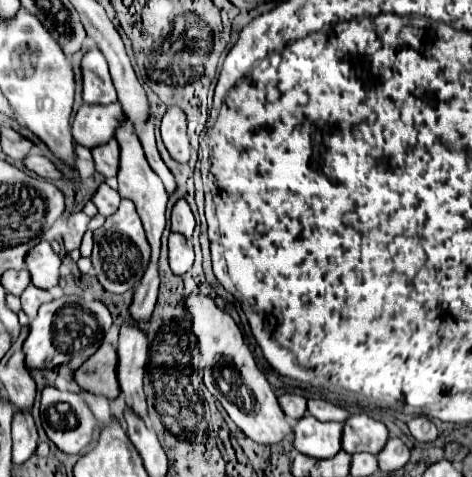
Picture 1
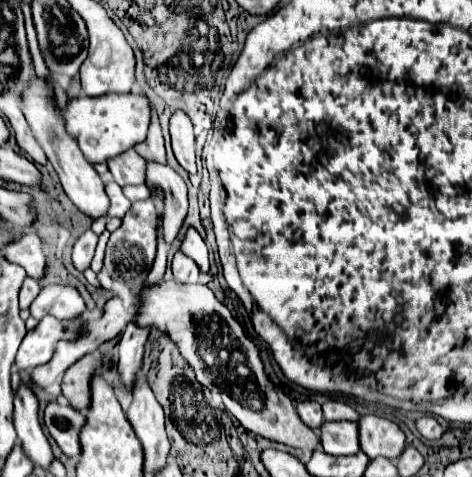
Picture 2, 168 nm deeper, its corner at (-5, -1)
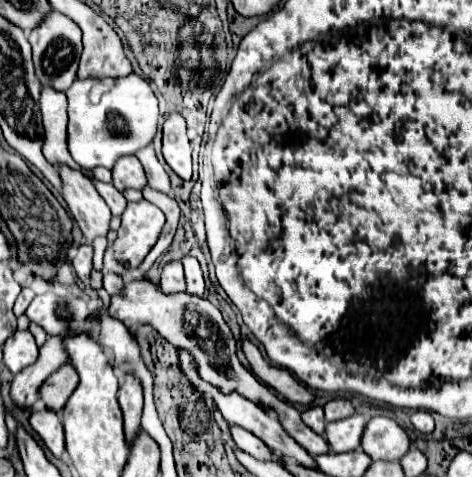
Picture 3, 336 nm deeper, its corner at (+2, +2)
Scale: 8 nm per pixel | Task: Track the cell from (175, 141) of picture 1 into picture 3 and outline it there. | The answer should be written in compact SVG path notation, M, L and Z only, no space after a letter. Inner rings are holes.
M177 112L169 114L163 124L163 158L179 178L191 178L191 146L185 118Z

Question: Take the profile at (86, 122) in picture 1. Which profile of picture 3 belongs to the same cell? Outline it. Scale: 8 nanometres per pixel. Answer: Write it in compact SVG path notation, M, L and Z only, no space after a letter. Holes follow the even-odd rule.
M131 72L123 78L107 78L101 100L93 104L89 100L89 90L101 80L75 80L73 86L65 92L69 100L69 152L73 160L93 170L97 166L113 168L121 156L133 156L137 150L149 146L157 132L159 106L149 82Z

